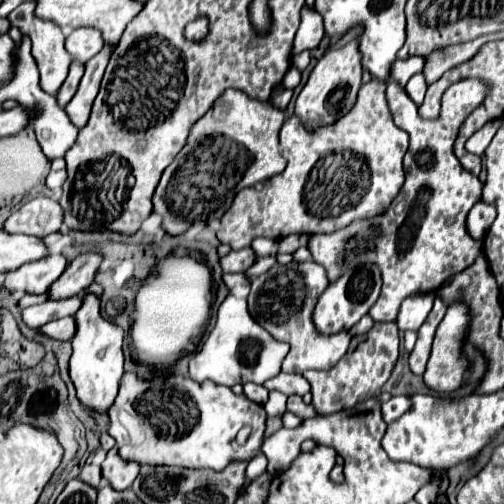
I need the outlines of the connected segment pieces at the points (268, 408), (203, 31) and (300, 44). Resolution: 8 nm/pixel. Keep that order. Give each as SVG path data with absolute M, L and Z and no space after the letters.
M270 391L268 401L264 404L264 409L268 416L282 416L286 411L287 396L280 391Z
M198 17L198 19L194 19L194 21L190 21L188 25L186 25L186 29L184 29L184 37L188 39L188 41L202 41L202 37L206 37L208 35L208 19L206 17Z
M304 7L302 9L302 23L300 23L300 29L296 33L296 39L294 39L294 49L292 49L292 57L306 51L306 49L316 49L320 45L324 37L324 25L322 25L322 17L320 13Z

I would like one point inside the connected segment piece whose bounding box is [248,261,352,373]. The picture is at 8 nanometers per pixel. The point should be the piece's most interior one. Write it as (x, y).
(282, 300)

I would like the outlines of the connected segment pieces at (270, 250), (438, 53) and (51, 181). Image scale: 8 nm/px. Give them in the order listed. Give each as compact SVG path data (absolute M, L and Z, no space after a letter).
M258 237L252 241L252 249L258 257L266 257L266 255L276 255L278 253L278 241L274 239L266 239L266 237Z
M484 35L484 37L478 37L474 41L466 41L460 45L448 45L448 49L436 49L436 51L424 55L424 77L426 77L426 81L434 83L448 69L472 59L486 41L494 41L494 37Z
M66 170L51 171L46 179L46 185L51 190L55 190L56 187L62 187L67 179Z

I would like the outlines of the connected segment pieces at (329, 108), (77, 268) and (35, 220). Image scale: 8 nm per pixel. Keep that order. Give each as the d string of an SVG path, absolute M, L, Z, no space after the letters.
M352 39L340 49L330 49L316 63L316 67L308 77L308 83L300 91L296 99L296 115L300 115L302 121L306 119L306 115L314 115L318 117L320 125L334 123L354 105L356 93L360 89L360 79L362 79L362 57L358 49L358 39Z
M80 253L64 271L60 281L50 287L50 299L64 299L80 293L94 281L94 275L100 269L102 253Z
M38 197L24 203L14 215L10 215L4 229L8 233L46 237L50 233L60 231L62 217L64 213L58 201L48 197Z

